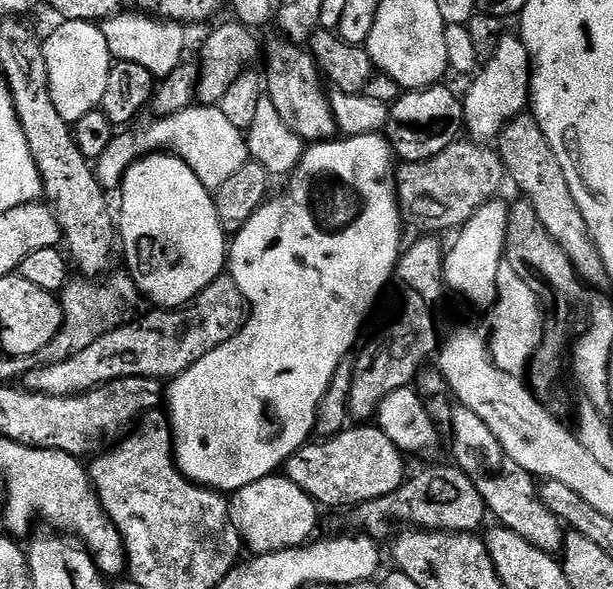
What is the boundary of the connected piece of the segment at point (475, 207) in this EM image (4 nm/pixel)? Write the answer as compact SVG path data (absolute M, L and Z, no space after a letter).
M459 138L423 162L404 162L396 169L397 204L401 215L425 234L452 233L498 195L501 183L506 183L505 164L496 147L486 146L473 138Z

